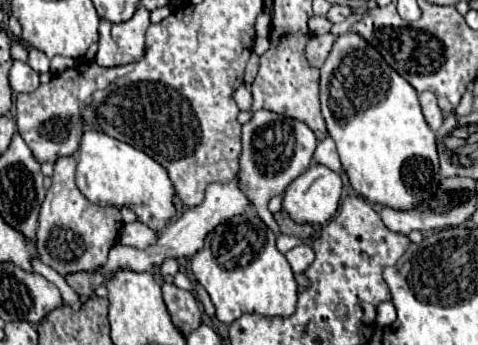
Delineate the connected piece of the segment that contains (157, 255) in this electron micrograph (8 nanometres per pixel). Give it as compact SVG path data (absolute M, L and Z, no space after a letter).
M231 180L227 184L209 184L207 190L205 190L205 200L201 206L195 206L195 208L189 208L181 218L177 218L175 222L171 222L157 238L155 244L147 246L145 250L139 250L139 248L129 248L129 246L121 246L121 244L115 244L111 250L109 250L109 256L107 256L107 262L103 266L99 266L99 270L95 270L95 274L71 274L71 278L65 278L67 284L81 296L81 298L89 298L93 296L93 292L107 284L107 278L111 278L111 274L117 274L119 270L135 270L135 272L153 272L155 266L161 266L165 260L169 258L191 258L195 256L201 248L203 248L203 240L205 236L215 228L219 226L221 222L233 218L233 216L239 216L239 214L245 214L249 208L249 200L247 196L239 190L239 184L237 180Z

